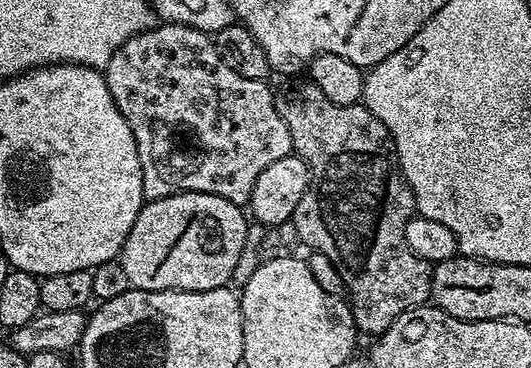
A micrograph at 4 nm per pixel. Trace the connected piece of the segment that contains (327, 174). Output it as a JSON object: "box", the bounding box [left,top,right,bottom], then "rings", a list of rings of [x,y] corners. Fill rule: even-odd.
{"box":[274,79,431,335],"rings":[[[302,79],[291,80],[294,81],[291,85],[284,86],[282,90],[279,88],[274,94],[276,111],[280,115],[280,119],[284,119],[284,123],[288,127],[288,135],[292,135],[293,152],[300,159],[304,159],[304,163],[310,168],[310,185],[306,189],[304,199],[300,199],[300,207],[296,207],[292,226],[294,225],[295,231],[298,232],[299,239],[307,245],[307,250],[320,255],[328,255],[328,259],[332,259],[332,267],[336,267],[336,271],[340,271],[342,288],[348,298],[350,310],[354,316],[354,325],[358,328],[359,334],[374,333],[373,335],[381,335],[401,313],[414,309],[418,305],[425,305],[431,300],[431,262],[417,257],[404,239],[404,227],[408,227],[411,217],[415,216],[416,213],[414,192],[410,190],[410,184],[402,177],[402,168],[398,165],[398,153],[394,149],[394,140],[388,131],[388,127],[384,127],[384,123],[380,123],[380,119],[376,119],[376,115],[372,115],[372,111],[368,111],[366,106],[361,103],[357,105],[332,103],[332,99],[328,99],[328,95],[324,95],[324,91],[320,91],[320,87],[316,87],[313,81],[309,79],[298,80]]]}

